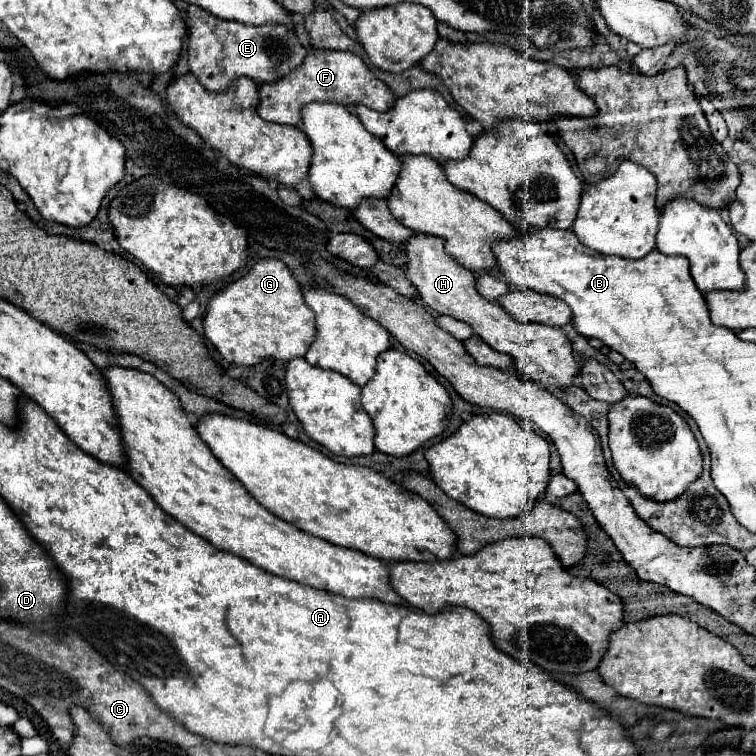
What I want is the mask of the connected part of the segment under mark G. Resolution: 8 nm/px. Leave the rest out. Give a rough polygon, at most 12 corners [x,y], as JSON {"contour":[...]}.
{"contour":[[281,260],[207,304],[205,338],[239,366],[305,356],[315,314]]}

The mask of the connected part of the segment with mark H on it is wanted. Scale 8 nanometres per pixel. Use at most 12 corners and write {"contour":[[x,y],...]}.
{"contour":[[415,234],[407,278],[545,388],[575,386],[561,328],[515,322],[437,236]]}

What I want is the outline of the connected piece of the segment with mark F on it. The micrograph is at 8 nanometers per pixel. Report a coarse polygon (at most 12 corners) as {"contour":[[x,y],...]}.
{"contour":[[309,50],[259,88],[259,116],[299,126],[309,102],[363,104],[395,96],[353,52]]}

